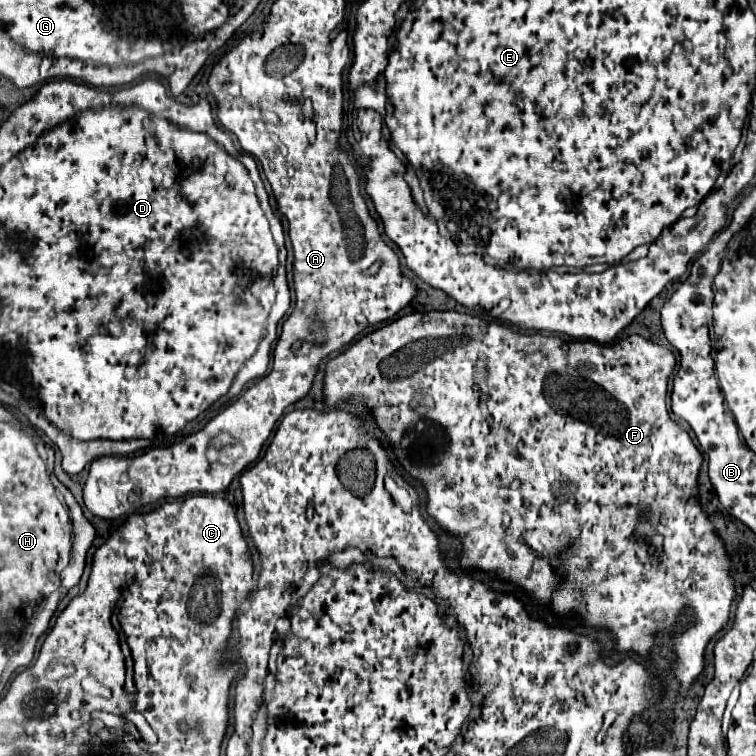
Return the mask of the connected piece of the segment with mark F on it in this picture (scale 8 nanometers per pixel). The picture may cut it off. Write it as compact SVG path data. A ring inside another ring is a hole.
M456 310L429 311L425 314L405 314L391 324L377 328L365 336L361 336L353 346L349 346L339 356L331 358L325 368L325 400L329 406L335 406L339 400L355 400L371 408L377 426L389 436L393 444L393 452L397 462L417 480L423 482L427 490L427 512L439 522L441 528L457 534L463 542L461 564L465 568L481 568L489 574L497 572L501 578L511 580L523 586L539 604L549 604L559 616L581 616L589 626L603 626L611 630L619 640L619 650L647 654L653 638L659 630L671 628L675 624L677 614L683 606L691 606L695 610L695 622L685 632L675 636L675 654L677 664L673 668L677 680L681 682L681 690L687 690L693 680L703 670L703 652L707 642L727 624L731 600L735 596L733 580L729 578L729 556L723 546L649 546L641 538L637 538L637 528L641 528L641 516L647 516L649 522L655 522L657 534L663 536L663 544L723 544L721 538L713 532L713 524L707 520L705 512L699 506L697 492L697 474L703 462L701 452L689 438L687 430L675 422L667 412L667 380L675 370L677 358L675 354L657 342L651 342L639 334L631 334L619 338L609 344L595 344L591 340L563 340L555 334L545 336L541 332L519 332L507 324L491 324L479 320L475 316ZM483 368L485 382L489 386L487 412L481 410L479 384L475 380L477 370ZM651 564L657 566L651 570Z

